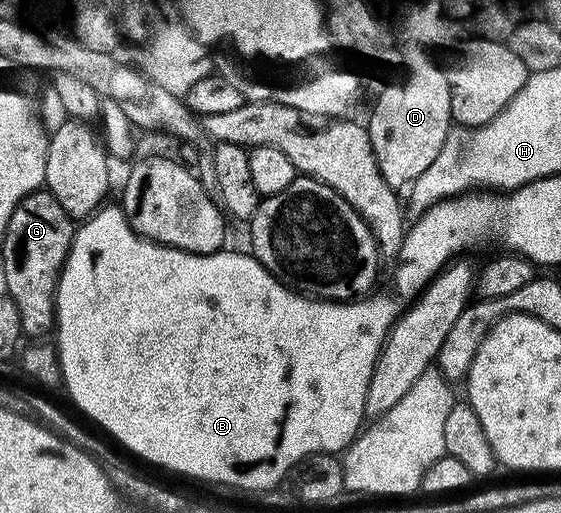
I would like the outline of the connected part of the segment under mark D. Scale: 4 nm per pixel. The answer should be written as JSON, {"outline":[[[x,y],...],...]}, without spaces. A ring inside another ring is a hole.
{"outline":[[[414,41],[404,43],[398,74],[382,88],[367,121],[378,170],[394,188],[408,187],[431,168],[439,148],[443,148],[443,140],[447,140],[449,127],[454,125],[446,67],[441,67],[420,41]]]}

